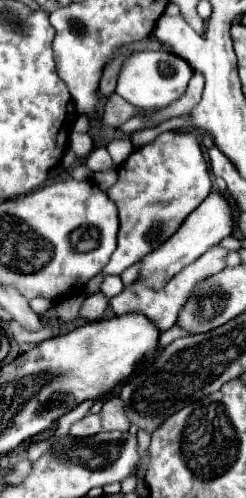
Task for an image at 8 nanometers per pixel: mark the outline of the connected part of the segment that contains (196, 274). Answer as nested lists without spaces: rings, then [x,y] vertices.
[[[213,246],[209,252],[205,252],[205,256],[201,256],[201,260],[195,260],[193,264],[185,266],[177,276],[173,276],[165,288],[161,290],[151,290],[151,288],[145,288],[141,286],[139,282],[133,282],[131,286],[127,286],[121,294],[117,294],[115,298],[109,300],[109,306],[113,310],[115,316],[123,316],[123,314],[143,314],[147,316],[155,326],[157,330],[169,330],[175,320],[177,320],[177,312],[181,310],[181,306],[185,304],[185,300],[189,298],[195,282],[203,280],[205,276],[211,276],[211,274],[217,274],[219,270],[225,268],[225,256],[227,256],[227,250],[219,248],[219,246]]]

